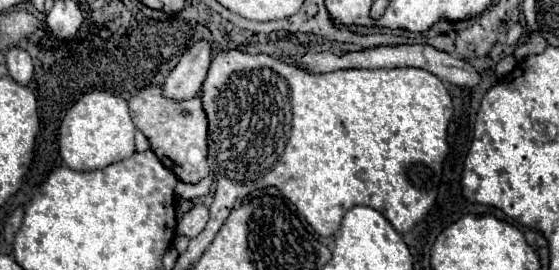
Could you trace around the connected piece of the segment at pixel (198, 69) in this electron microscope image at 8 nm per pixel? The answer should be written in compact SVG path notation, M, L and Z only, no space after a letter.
M200 41L192 45L180 59L180 63L170 71L162 85L162 95L172 101L188 101L196 97L202 89L202 81L206 79L210 67L210 45L208 41Z

